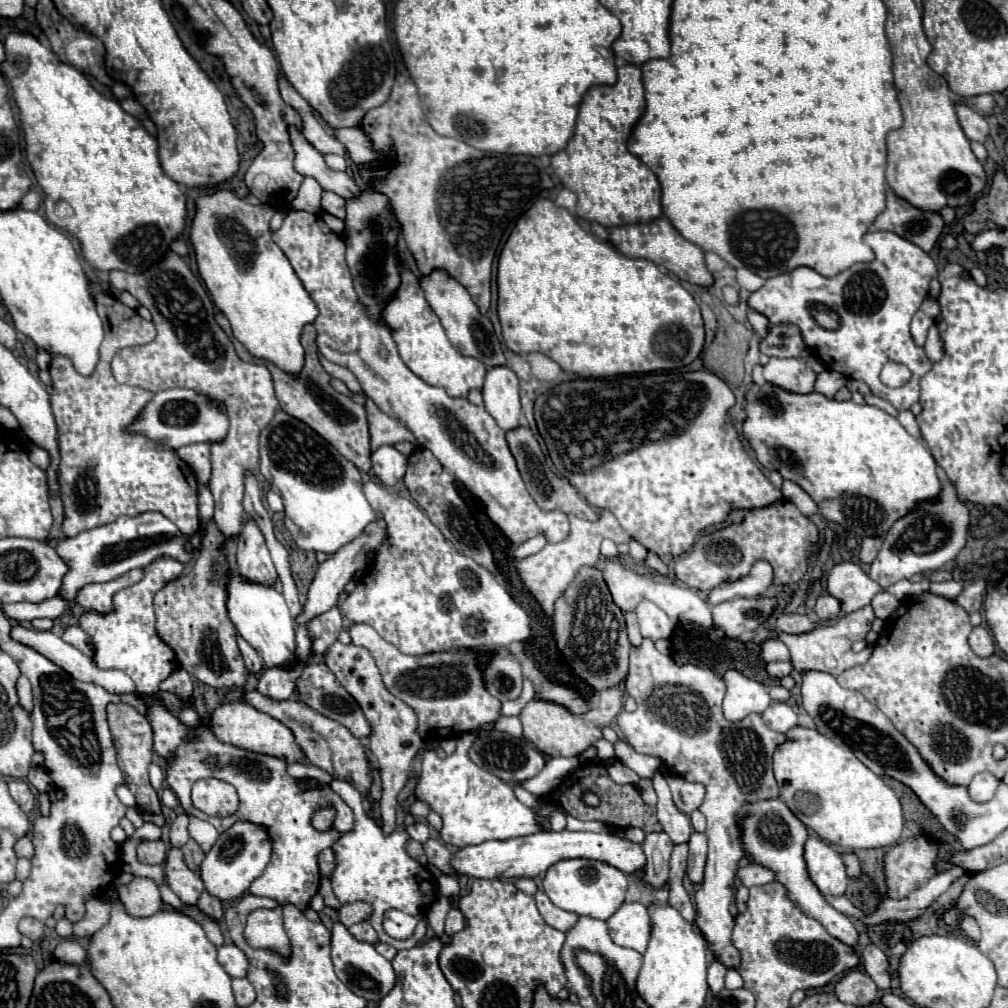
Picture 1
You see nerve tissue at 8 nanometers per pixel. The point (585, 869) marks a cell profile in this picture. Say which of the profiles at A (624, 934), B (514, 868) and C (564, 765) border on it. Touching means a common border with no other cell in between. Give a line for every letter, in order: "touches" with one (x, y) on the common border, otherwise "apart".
A: touches (615, 911)
B: touches (585, 858)
C: apart

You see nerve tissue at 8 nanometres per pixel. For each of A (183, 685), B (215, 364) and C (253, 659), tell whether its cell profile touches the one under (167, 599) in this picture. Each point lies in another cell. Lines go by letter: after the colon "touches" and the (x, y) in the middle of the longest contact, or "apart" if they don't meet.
A: touches (187, 671)
B: touches (218, 528)
C: touches (241, 655)

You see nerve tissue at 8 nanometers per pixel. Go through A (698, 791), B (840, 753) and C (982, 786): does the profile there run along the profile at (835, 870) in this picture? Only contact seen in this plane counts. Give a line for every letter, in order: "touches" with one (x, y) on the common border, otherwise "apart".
A: apart
B: touches (826, 841)
C: apart

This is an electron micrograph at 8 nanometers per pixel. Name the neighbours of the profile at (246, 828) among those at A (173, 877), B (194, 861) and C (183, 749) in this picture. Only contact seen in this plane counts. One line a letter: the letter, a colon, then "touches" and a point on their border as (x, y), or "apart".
A: touches (201, 880)
B: touches (201, 861)
C: touches (269, 836)

